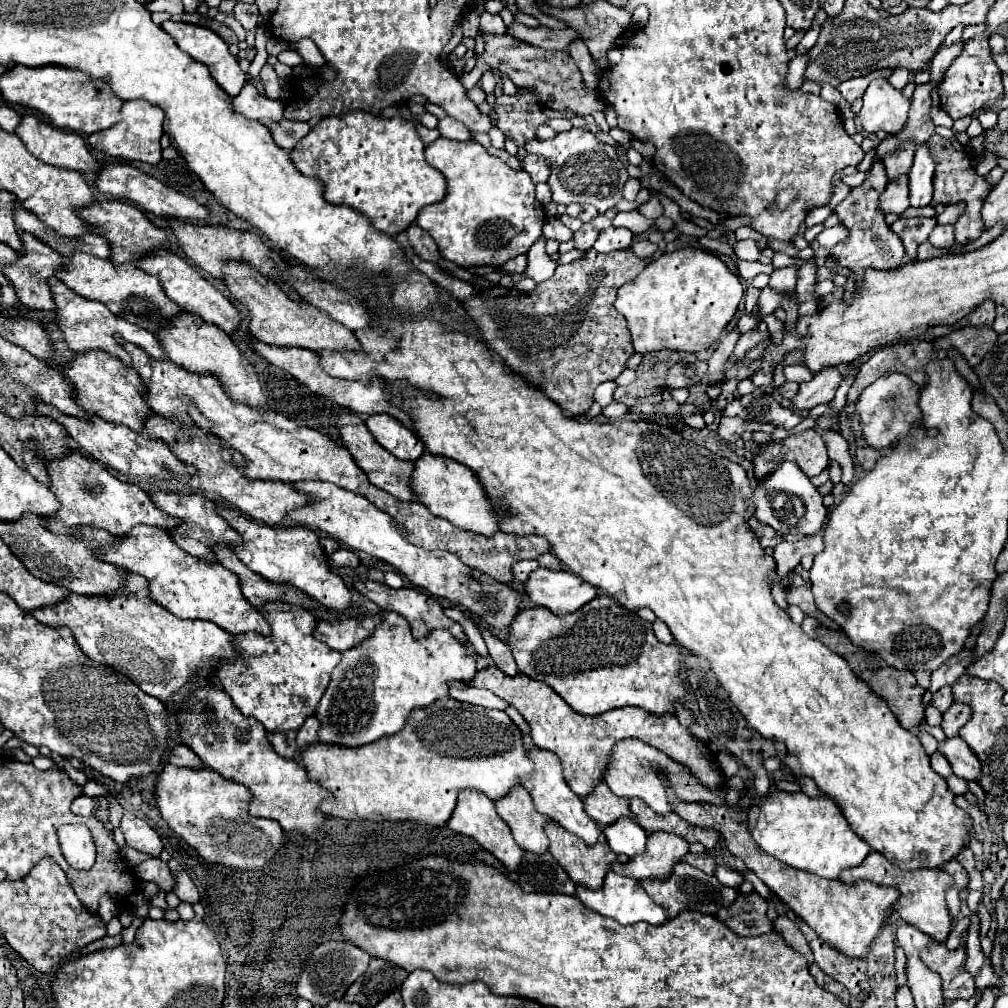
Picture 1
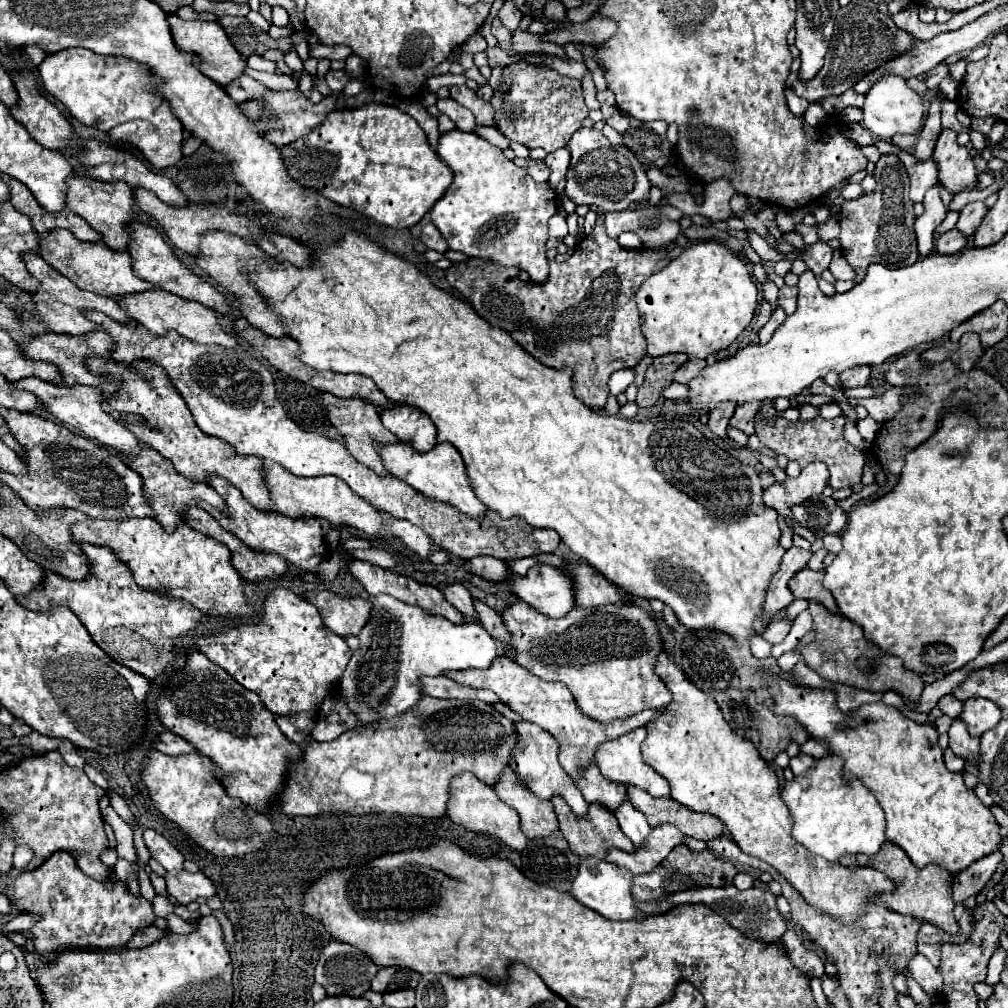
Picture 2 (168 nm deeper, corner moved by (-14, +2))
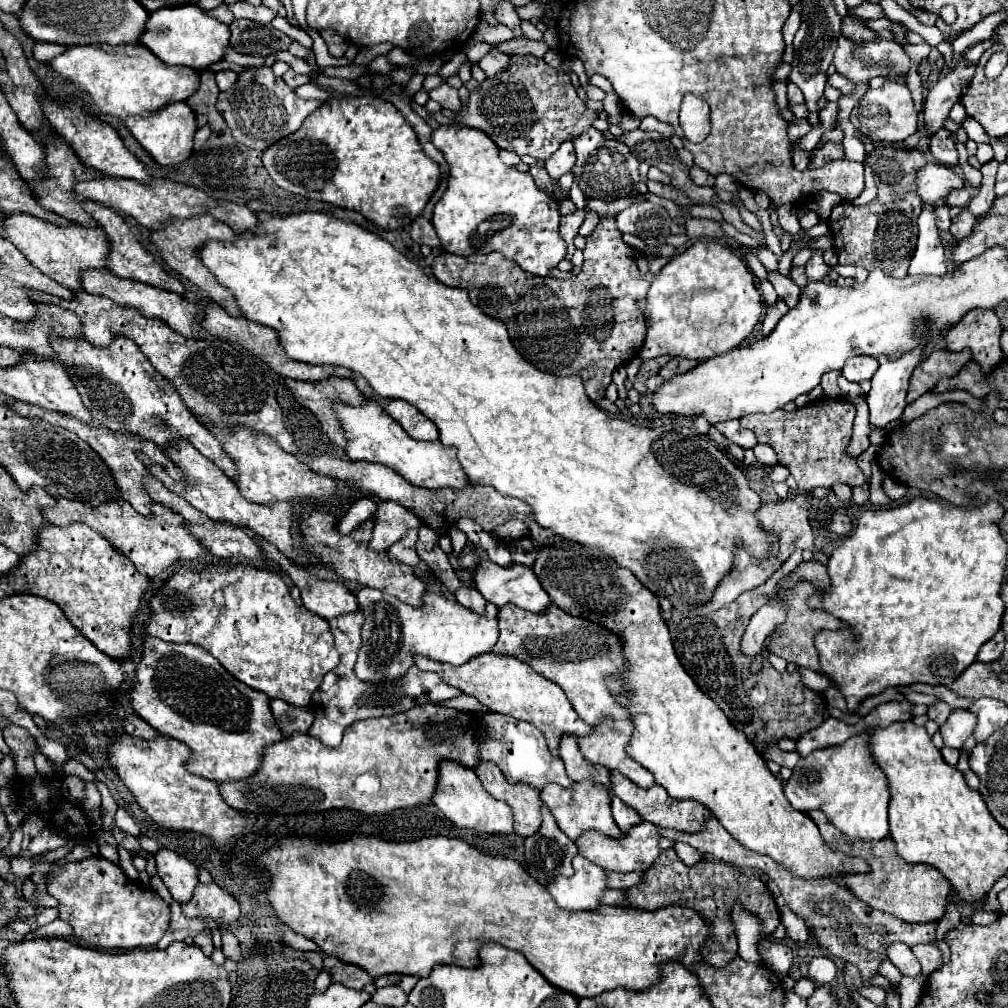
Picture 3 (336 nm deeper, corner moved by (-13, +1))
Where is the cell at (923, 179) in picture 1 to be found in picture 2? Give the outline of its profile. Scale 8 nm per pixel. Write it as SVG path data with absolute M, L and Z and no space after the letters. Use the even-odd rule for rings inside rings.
M932 185L924 197L924 213L916 219L916 239L920 255L928 255L934 249L934 229L944 221L946 207L940 199L940 185Z

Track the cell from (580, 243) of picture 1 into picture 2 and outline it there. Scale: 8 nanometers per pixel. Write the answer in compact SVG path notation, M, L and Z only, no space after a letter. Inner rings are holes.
M646 207L644 211L626 209L620 213L604 213L604 227L608 237L614 239L624 231L636 231L648 249L664 247L680 235L680 225L662 217L656 207Z

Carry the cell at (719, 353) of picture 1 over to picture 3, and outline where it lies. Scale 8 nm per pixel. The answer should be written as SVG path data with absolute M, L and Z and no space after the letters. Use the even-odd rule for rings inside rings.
M761 280L761 294L763 294L767 306L775 304L775 300L777 300L777 292L775 292L775 288L773 288L773 284L771 284L769 280Z

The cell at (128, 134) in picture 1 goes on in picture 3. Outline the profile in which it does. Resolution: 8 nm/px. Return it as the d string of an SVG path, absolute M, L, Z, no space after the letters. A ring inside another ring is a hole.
M179 102L179 104L169 104L169 106L161 108L159 112L145 116L145 118L143 116L131 116L125 120L125 126L135 136L135 140L159 164L171 166L171 164L179 164L179 162L189 158L189 154L193 150L193 134L197 130L197 120L195 120L195 112L191 108L187 108L185 102Z

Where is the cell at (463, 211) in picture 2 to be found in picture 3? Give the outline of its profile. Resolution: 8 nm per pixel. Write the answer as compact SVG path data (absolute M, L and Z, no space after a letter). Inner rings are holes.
M439 126L431 134L431 142L437 150L443 152L449 164L449 182L447 190L439 198L433 210L433 226L441 240L445 252L457 256L471 256L471 254L489 254L501 252L509 260L517 262L525 272L537 276L551 276L553 268L565 258L567 244L559 236L559 204L547 192L539 190L531 178L531 174L523 174L517 168L511 168L501 162L499 148L487 134L467 126Z

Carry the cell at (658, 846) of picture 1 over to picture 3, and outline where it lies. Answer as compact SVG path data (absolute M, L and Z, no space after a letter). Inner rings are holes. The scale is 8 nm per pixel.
M645 820L639 822L637 826L633 826L631 830L627 830L623 834L623 838L611 838L601 832L589 830L589 832L583 832L583 836L575 840L575 844L577 844L581 856L595 862L603 870L613 870L613 872L639 872L641 874L657 860L657 856L661 852L657 826L653 826L651 822L645 822Z

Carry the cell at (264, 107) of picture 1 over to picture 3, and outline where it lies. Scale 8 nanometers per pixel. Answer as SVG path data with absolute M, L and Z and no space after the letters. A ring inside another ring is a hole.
M221 70L221 72L215 74L215 78L217 78L217 86L219 86L219 90L227 90L227 88L235 82L237 74L235 74L233 70Z

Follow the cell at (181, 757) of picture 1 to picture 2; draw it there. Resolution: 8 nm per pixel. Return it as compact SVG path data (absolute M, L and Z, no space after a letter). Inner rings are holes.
M164 731L160 735L160 739L156 741L156 749L160 753L166 753L166 755L172 755L172 757L178 757L178 755L188 755L188 753L194 753L194 745L190 745L188 741L184 741L182 737L174 735L172 731Z

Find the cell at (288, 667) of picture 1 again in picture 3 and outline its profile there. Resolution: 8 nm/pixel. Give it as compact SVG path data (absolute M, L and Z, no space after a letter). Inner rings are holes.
M211 564L201 570L183 566L153 592L149 610L151 614L145 622L147 634L165 642L197 644L211 652L237 680L265 692L269 698L281 698L293 706L307 706L323 676L339 664L339 654L335 650L331 632L327 630L327 622L303 606L297 606L279 574L255 568L251 564Z

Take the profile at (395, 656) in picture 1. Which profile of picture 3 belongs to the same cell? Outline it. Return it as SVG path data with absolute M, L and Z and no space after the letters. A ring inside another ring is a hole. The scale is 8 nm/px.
M375 588L359 590L357 600L365 614L365 624L361 634L363 646L355 664L355 674L365 682L401 678L413 666L413 654L425 654L427 658L461 666L475 654L491 652L499 636L499 608L491 602L487 602L485 614L477 614L459 602L445 598L443 594L427 590L423 594L423 606L413 608Z

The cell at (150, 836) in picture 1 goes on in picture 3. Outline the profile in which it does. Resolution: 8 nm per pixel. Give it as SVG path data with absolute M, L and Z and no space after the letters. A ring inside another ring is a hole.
M165 848L155 854L155 860L157 860L159 878L169 888L173 900L177 900L179 904L189 902L195 886L199 884L199 878L197 878L199 870L195 868L195 864Z

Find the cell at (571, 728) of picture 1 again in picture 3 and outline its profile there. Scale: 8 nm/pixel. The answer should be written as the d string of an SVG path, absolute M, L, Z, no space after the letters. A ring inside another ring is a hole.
M495 652L477 654L475 658L465 662L465 666L451 666L451 664L431 660L427 656L415 656L415 666L419 670L437 672L443 678L443 682L459 688L467 696L477 698L491 712L499 712L499 714L513 716L517 720L531 722L533 726L537 726L545 734L549 750L555 756L559 756L559 740L563 734L585 736L587 732L591 732L591 726L587 726L575 714L565 692L555 682L543 678L531 666L527 666L525 662L515 660L511 656L495 654Z

